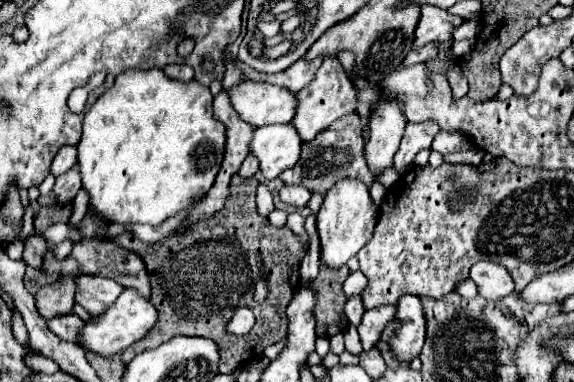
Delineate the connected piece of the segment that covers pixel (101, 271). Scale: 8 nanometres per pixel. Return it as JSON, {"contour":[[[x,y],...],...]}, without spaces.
{"contour":[[[86,210],[84,218],[78,226],[80,240],[72,242],[72,252],[64,260],[58,260],[54,256],[54,244],[46,240],[46,254],[44,254],[40,274],[54,278],[60,274],[82,274],[82,272],[86,272],[86,274],[94,274],[94,276],[112,278],[118,284],[122,284],[124,288],[136,288],[142,296],[148,298],[150,296],[150,282],[148,282],[148,272],[144,266],[144,260],[136,252],[130,252],[130,250],[118,246],[112,238],[108,238],[106,232],[110,226],[112,226],[112,222],[100,218],[94,210]]]}

